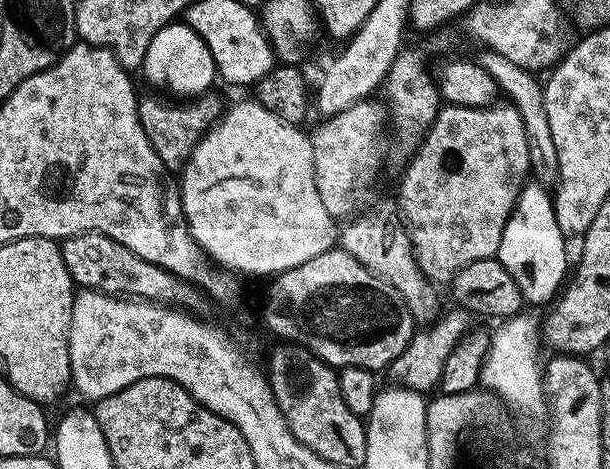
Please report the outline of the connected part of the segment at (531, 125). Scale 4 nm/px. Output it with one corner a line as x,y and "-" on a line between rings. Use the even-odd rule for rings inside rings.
485,49
480,52
479,64
496,83
500,94
521,111
523,125
527,129
529,142
529,170
542,184
549,185
557,179
557,158
555,157
555,141
551,141
551,124
547,122
545,108
545,88
542,80
534,72
507,61
499,53

